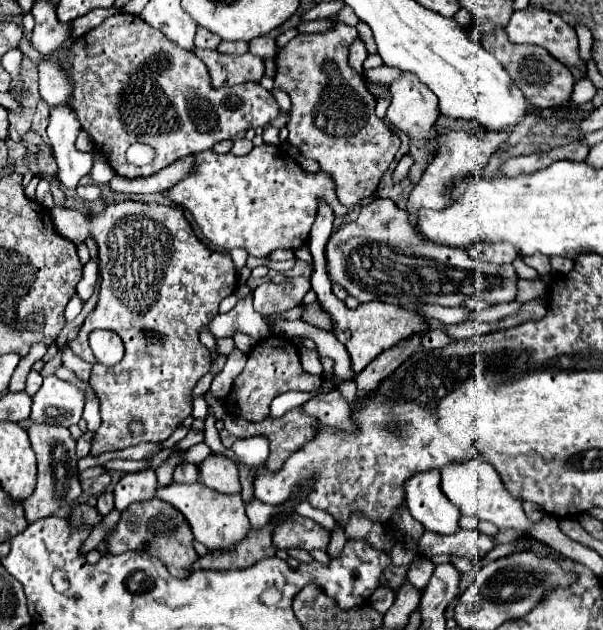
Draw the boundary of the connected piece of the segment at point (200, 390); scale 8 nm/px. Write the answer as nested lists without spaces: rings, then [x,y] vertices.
[[[211,373],[205,374],[195,385],[191,400],[193,400],[196,396],[205,395],[207,391],[210,389],[211,381],[213,380],[213,377],[211,376]]]

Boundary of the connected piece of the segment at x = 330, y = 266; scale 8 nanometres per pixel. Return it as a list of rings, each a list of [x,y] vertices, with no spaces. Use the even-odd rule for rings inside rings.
[[[383,197],[365,201],[359,217],[331,235],[325,257],[329,279],[361,303],[383,301],[409,307],[411,301],[457,307],[469,297],[481,297],[483,301],[497,305],[515,299],[515,285],[519,279],[513,265],[475,261],[463,247],[447,247],[427,241],[409,221],[409,213]]]

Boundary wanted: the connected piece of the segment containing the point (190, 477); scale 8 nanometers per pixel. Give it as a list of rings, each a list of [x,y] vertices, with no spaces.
[[[193,463],[177,465],[175,473],[173,473],[173,481],[177,481],[177,483],[195,483],[195,481],[199,481],[197,465],[193,465]]]

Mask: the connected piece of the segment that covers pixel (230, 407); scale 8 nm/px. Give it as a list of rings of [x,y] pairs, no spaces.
[[[271,335],[249,353],[245,369],[233,381],[233,389],[229,393],[229,401],[225,401],[225,407],[227,407],[227,413],[233,417],[259,423],[269,415],[269,405],[277,395],[285,391],[293,391],[293,389],[315,391],[321,387],[321,383],[323,383],[321,377],[309,375],[303,371],[301,361],[299,361],[299,349],[289,339]]]

